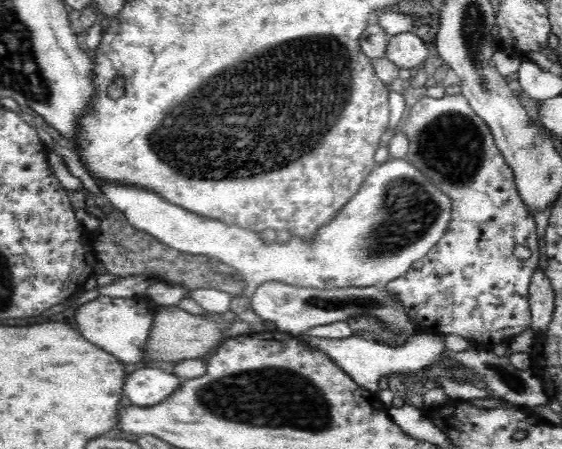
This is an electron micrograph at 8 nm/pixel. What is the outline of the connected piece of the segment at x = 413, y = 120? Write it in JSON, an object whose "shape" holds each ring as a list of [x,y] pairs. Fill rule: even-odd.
{"shape":[[[446,95],[442,99],[435,99],[432,97],[422,97],[416,102],[408,114],[407,120],[403,122],[401,126],[401,133],[408,138],[409,146],[407,156],[404,158],[407,162],[410,162],[413,166],[417,167],[423,175],[425,175],[429,182],[432,182],[443,194],[449,196],[452,202],[452,219],[449,222],[448,229],[444,232],[444,235],[439,239],[439,242],[421,259],[423,261],[423,268],[421,270],[411,269],[403,276],[390,281],[383,286],[389,293],[395,293],[397,298],[403,302],[403,309],[407,311],[409,319],[417,323],[417,334],[435,334],[437,336],[444,336],[446,334],[457,334],[462,336],[470,347],[480,350],[492,351],[495,346],[499,344],[508,345],[512,339],[521,334],[523,330],[532,328],[532,314],[530,313],[529,302],[529,285],[532,274],[539,268],[539,241],[537,241],[537,224],[533,219],[533,213],[529,211],[529,207],[525,205],[520,194],[517,192],[515,186],[515,175],[513,175],[513,169],[505,161],[503,153],[497,148],[495,139],[488,128],[488,125],[477,116],[477,113],[473,110],[473,107],[469,104],[469,101],[462,95]],[[515,246],[527,246],[531,251],[531,255],[527,260],[519,260],[513,254]]]}

